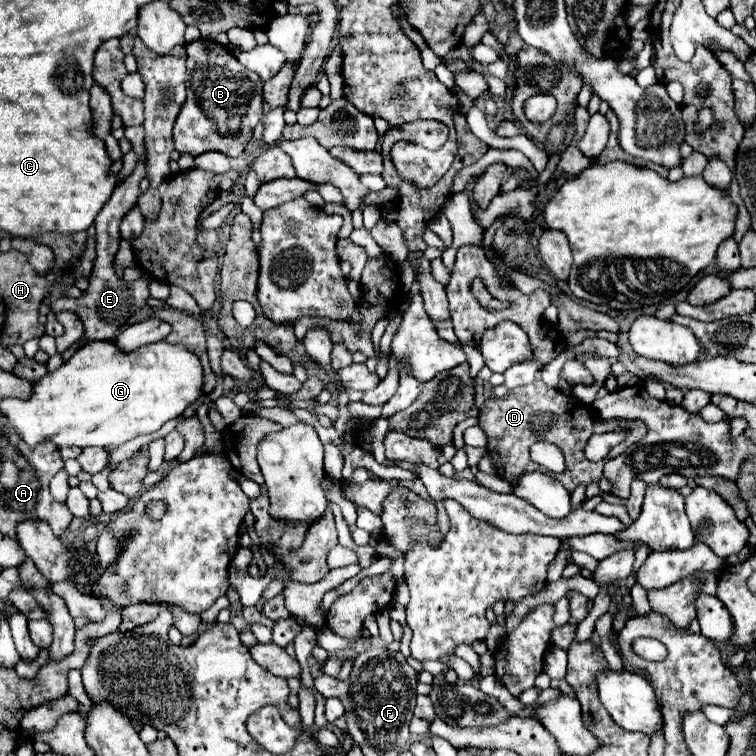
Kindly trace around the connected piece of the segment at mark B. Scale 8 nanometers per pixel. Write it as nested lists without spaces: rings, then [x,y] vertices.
[[[196,40],[186,44],[186,102],[174,124],[174,146],[180,154],[188,152],[198,156],[208,150],[218,150],[226,156],[238,156],[252,140],[254,126],[264,114],[262,78],[256,72],[244,68],[234,54],[214,42]]]

